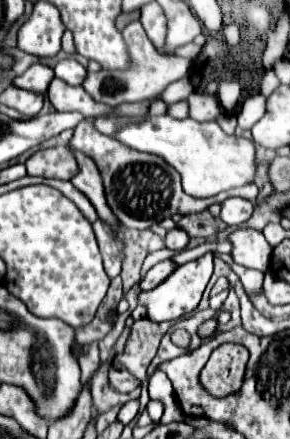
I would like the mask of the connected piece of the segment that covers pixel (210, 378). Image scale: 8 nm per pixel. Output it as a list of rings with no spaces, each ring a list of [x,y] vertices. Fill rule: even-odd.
[[[222,344],[200,373],[200,382],[212,396],[228,396],[238,392],[244,380],[248,350],[240,344]]]

